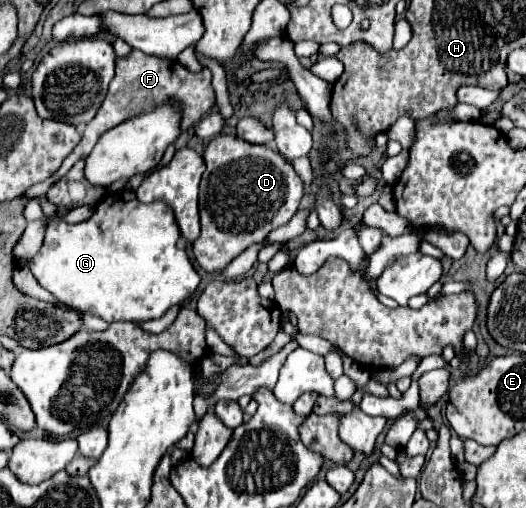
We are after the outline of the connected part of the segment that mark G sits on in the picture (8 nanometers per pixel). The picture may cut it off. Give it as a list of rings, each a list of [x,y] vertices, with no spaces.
[[[121,189],[107,195],[93,209],[87,221],[69,225],[65,221],[49,223],[43,247],[29,261],[29,269],[43,289],[53,293],[61,303],[71,305],[81,313],[93,313],[107,323],[115,321],[149,321],[161,317],[169,307],[191,297],[199,285],[199,275],[193,269],[185,251],[177,249],[179,227],[173,211],[165,203],[143,205],[131,189]]]

